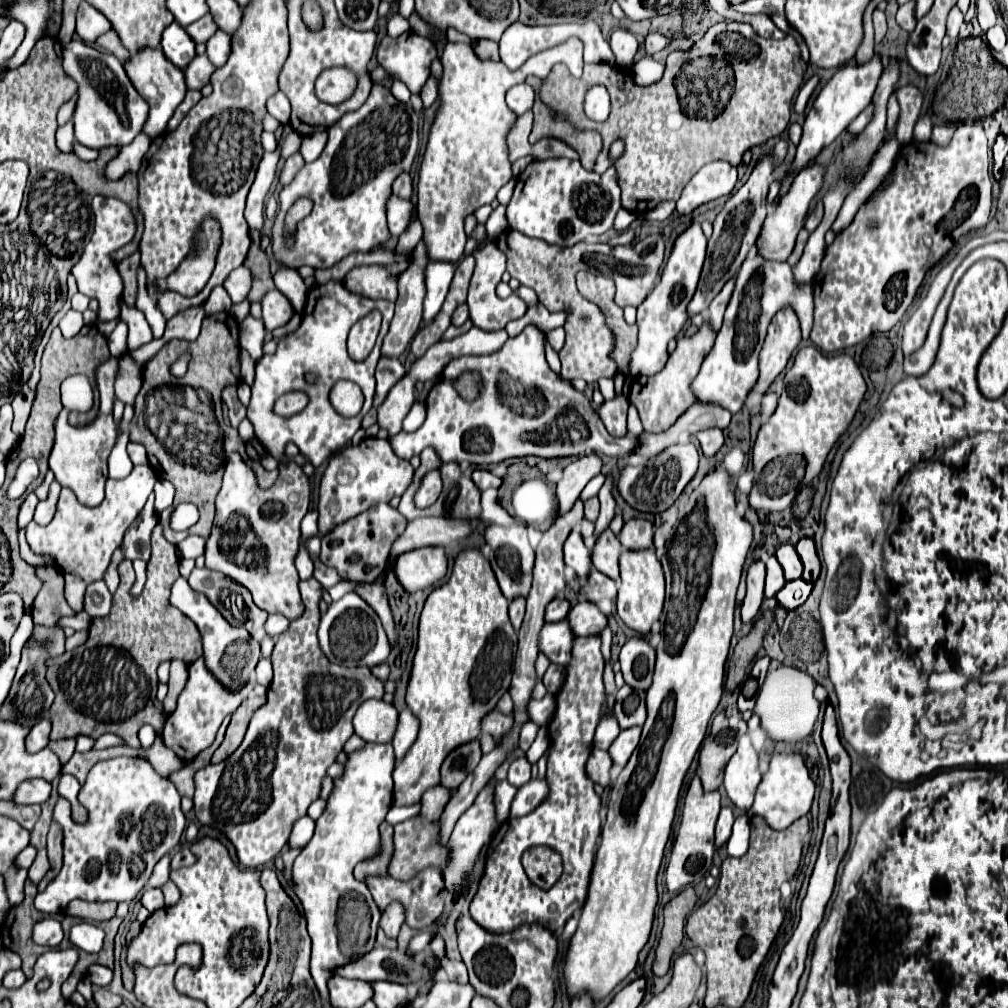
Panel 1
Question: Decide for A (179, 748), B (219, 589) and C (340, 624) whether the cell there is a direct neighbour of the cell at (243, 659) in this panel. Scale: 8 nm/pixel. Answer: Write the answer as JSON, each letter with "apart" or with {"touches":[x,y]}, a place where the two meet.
{"A":{"touches":[219,679]},"B":{"touches":[218,609]},"C":"apart"}

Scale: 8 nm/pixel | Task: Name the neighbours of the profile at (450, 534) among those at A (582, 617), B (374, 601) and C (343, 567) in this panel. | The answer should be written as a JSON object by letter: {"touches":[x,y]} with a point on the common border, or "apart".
{"A":"apart","B":"apart","C":{"touches":[394,541]}}

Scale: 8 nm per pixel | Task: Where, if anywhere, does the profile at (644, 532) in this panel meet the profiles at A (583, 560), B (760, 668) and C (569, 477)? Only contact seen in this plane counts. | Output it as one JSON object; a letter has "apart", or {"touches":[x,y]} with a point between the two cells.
{"A":"apart","B":"apart","C":"apart"}

